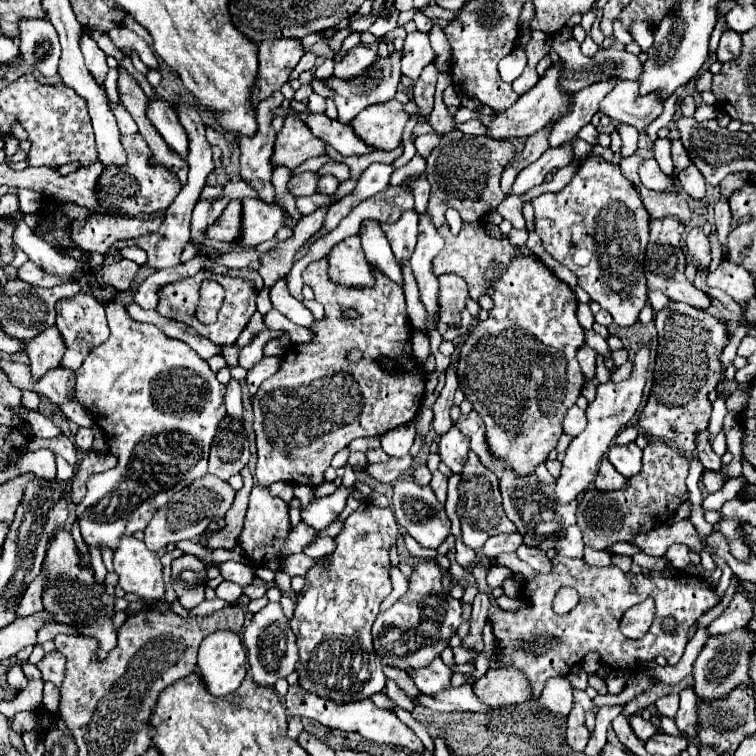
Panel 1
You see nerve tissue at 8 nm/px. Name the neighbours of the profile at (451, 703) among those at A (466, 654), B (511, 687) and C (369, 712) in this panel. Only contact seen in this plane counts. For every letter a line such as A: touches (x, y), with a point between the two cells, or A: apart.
A: apart
B: touches (480, 699)
C: apart

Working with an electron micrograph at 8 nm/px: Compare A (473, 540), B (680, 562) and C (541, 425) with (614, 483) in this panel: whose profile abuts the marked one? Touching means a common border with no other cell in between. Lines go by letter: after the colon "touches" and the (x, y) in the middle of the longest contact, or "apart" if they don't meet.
A: apart
B: apart
C: apart

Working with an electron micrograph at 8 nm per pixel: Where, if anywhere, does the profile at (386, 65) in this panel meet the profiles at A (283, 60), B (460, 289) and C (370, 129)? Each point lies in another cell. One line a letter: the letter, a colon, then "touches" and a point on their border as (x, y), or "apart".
A: apart
B: apart
C: touches (368, 106)

